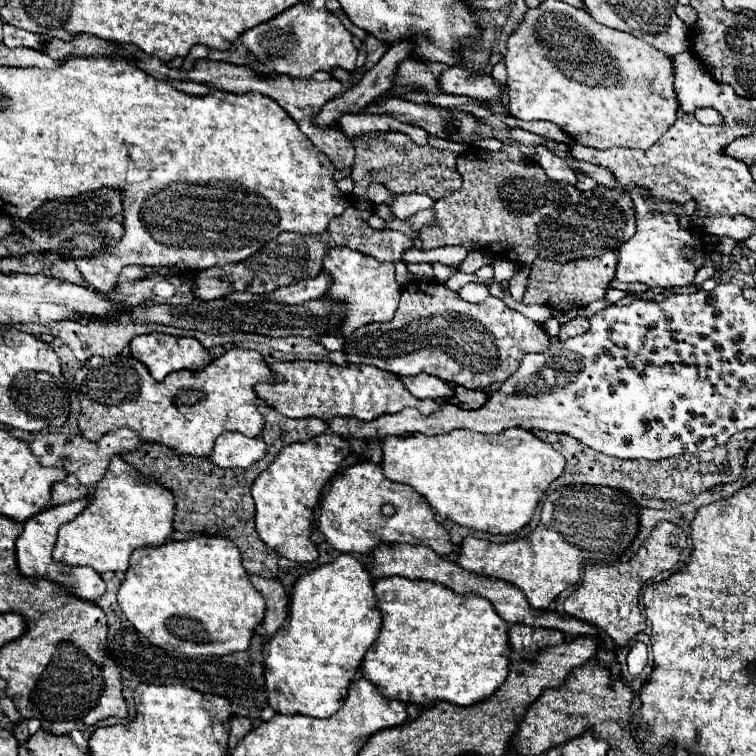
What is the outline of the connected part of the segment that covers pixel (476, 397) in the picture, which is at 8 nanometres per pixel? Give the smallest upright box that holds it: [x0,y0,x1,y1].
[448,387,488,409]

